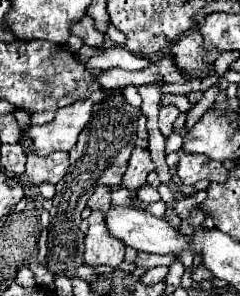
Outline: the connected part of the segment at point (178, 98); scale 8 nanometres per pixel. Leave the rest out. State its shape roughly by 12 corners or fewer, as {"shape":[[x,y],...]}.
{"shape":[[163,95],[161,105],[177,105],[187,113],[193,105],[185,95]]}

